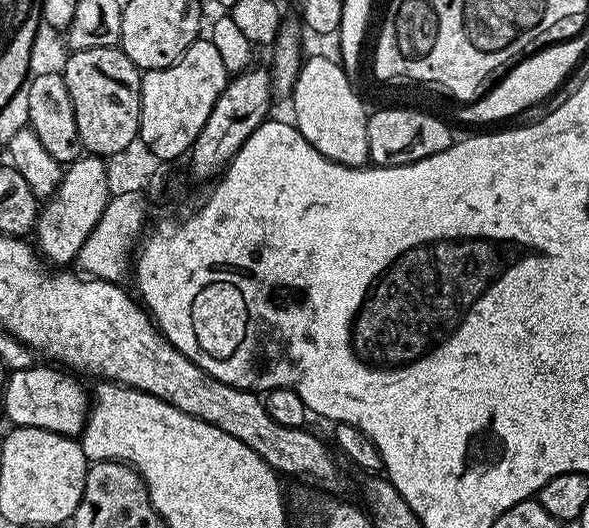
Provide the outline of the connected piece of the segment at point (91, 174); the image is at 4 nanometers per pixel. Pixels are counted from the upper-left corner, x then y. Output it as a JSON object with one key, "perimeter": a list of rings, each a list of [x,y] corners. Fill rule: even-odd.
{"perimeter":[[[87,154],[69,164],[62,172],[60,185],[39,210],[34,230],[39,254],[56,267],[66,267],[75,262],[80,247],[95,229],[110,198],[106,163],[99,156]]]}

